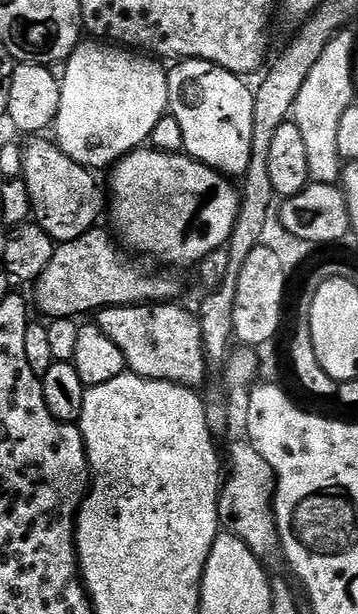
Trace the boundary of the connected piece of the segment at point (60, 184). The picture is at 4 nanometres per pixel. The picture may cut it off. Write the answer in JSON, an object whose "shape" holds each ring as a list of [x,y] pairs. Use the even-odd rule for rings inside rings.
{"shape":[[[37,136],[21,151],[21,173],[33,205],[32,217],[50,234],[54,243],[74,242],[98,225],[101,194],[97,191],[94,171],[65,155],[56,141]],[[49,140],[49,142],[48,142]]]}

